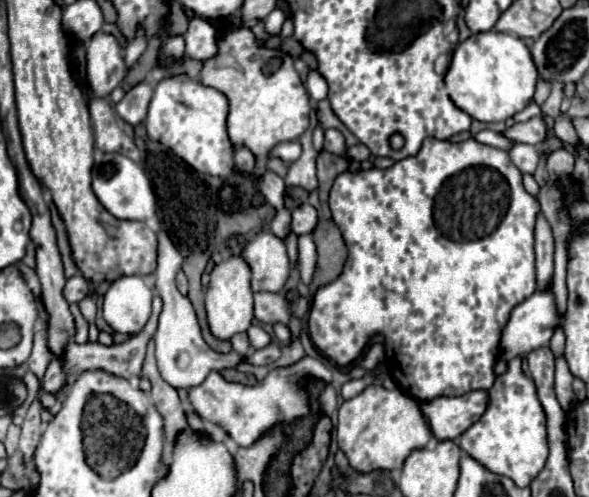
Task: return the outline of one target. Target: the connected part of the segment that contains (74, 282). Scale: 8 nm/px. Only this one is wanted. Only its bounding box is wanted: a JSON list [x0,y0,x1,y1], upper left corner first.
[64,273,90,303]

